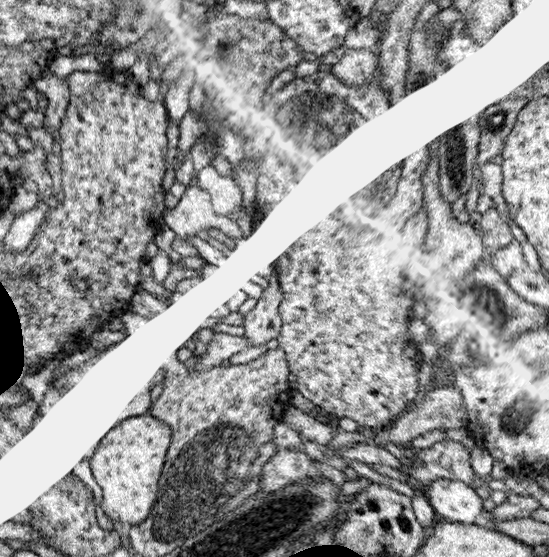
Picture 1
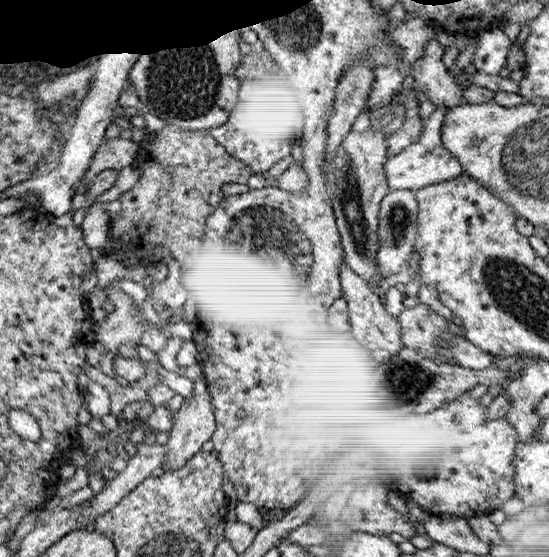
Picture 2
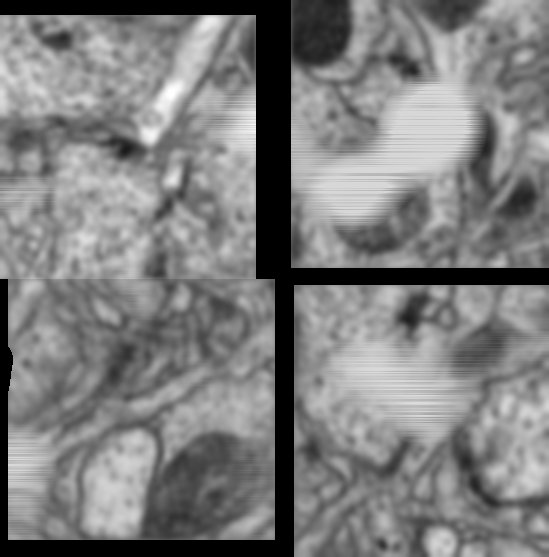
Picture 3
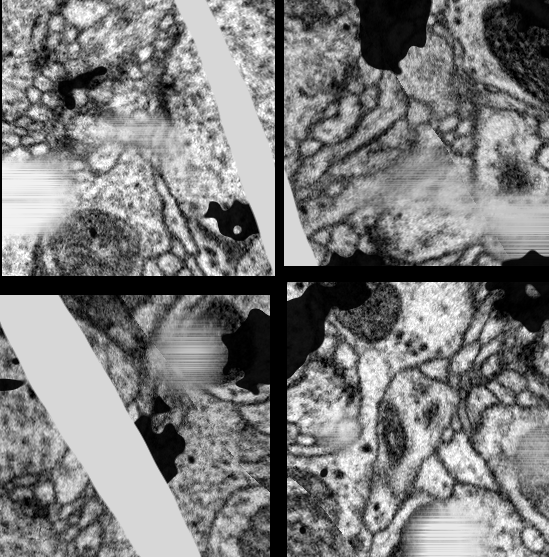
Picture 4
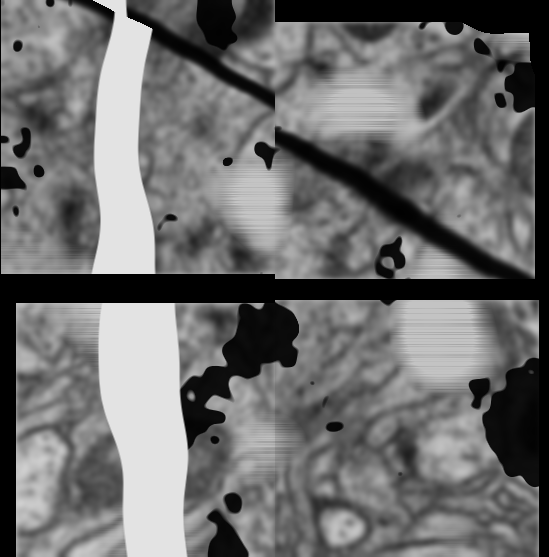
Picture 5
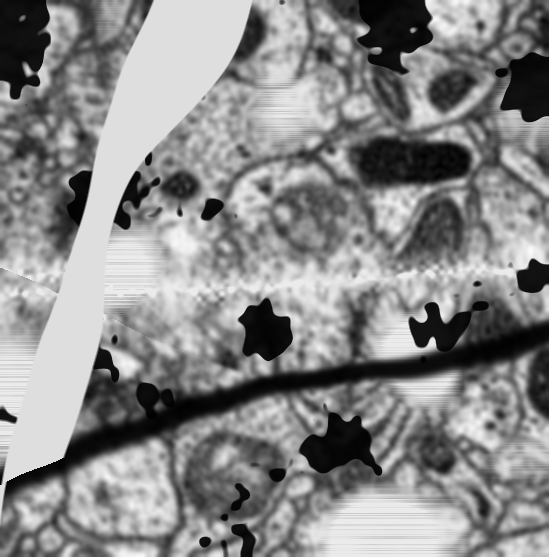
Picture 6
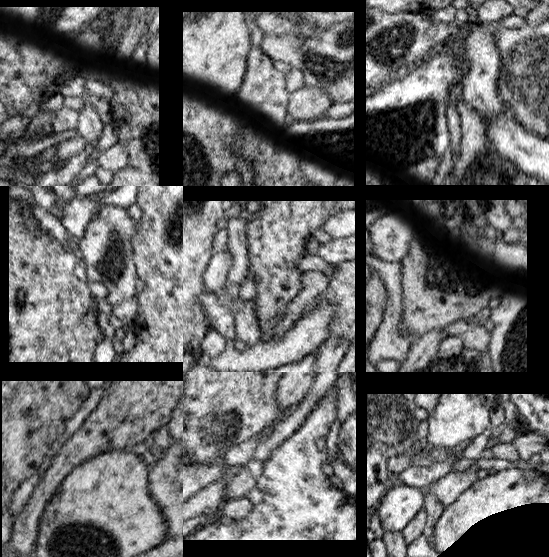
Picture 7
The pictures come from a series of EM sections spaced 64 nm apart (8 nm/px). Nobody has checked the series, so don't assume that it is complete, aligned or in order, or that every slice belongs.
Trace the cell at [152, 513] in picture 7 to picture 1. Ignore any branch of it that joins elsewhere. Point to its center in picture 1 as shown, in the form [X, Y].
[128, 465]

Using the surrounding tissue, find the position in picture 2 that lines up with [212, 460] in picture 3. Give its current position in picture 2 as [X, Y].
[171, 553]

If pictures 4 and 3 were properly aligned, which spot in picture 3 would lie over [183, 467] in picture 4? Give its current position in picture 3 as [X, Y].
[227, 149]

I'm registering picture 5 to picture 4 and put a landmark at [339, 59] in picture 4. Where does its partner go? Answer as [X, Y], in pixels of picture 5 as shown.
[331, 240]

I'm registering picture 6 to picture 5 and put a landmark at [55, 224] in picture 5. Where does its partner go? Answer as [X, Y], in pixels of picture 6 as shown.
[54, 229]

